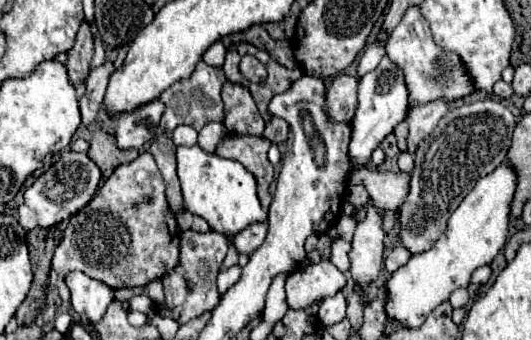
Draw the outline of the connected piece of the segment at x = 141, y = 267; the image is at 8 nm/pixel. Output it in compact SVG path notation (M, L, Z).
M148 151L142 153L138 159L134 159L132 163L120 165L104 181L104 185L94 195L94 199L70 219L68 227L64 229L62 241L54 251L52 269L60 277L66 277L70 271L82 271L88 277L98 279L112 289L142 287L142 285L166 275L178 263L180 231L178 231L174 213L170 211L170 207L166 203L164 189L166 189L164 179L156 167L154 157Z

